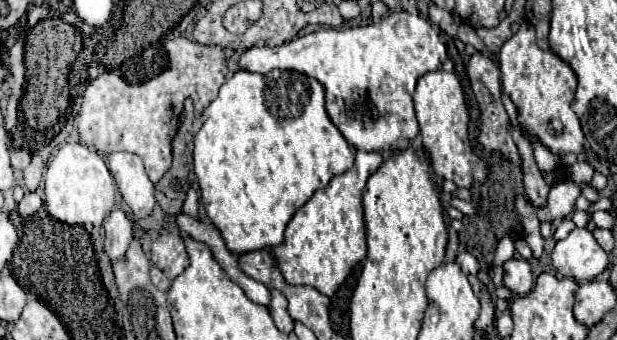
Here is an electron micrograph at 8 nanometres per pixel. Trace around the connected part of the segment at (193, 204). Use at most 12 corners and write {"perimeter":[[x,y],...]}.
{"perimeter":[[187,192],[182,212],[197,218],[199,193]]}

